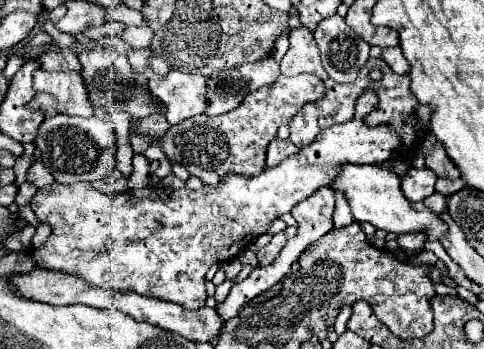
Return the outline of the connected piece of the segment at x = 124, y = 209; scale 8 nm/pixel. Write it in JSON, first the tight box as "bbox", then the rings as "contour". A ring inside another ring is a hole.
{"bbox":[30,119,402,309],"contour":[[[352,119],[348,123],[334,125],[318,133],[312,145],[302,147],[296,155],[284,159],[280,165],[272,169],[264,169],[260,175],[244,177],[244,175],[226,175],[224,181],[216,187],[204,185],[198,191],[190,189],[174,189],[148,185],[142,189],[128,189],[120,195],[104,195],[94,191],[88,183],[74,185],[50,185],[38,189],[32,199],[32,211],[42,223],[52,227],[52,235],[42,247],[30,249],[30,259],[36,267],[46,267],[50,271],[60,271],[68,275],[76,275],[84,281],[90,281],[94,287],[102,287],[108,291],[134,291],[144,297],[156,297],[162,301],[178,303],[184,309],[200,309],[206,301],[206,271],[214,263],[230,261],[240,251],[244,251],[256,237],[268,231],[270,223],[316,193],[320,187],[328,185],[346,163],[384,163],[388,161],[396,149],[402,145],[402,137],[386,125],[368,127],[362,119]]]}

